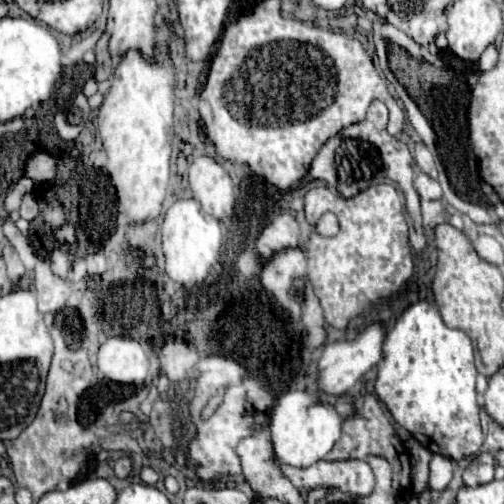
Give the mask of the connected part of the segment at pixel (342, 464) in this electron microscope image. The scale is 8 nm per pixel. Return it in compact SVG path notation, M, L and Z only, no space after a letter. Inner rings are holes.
M273 454L273 462L279 470L291 480L295 488L337 488L351 496L369 496L371 494L371 466L365 460L319 460L309 468L293 468L281 464Z

